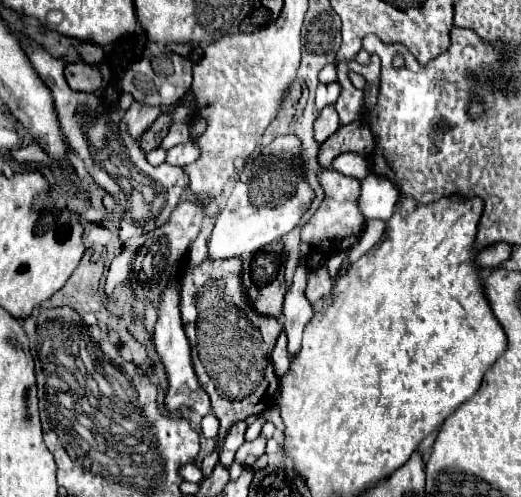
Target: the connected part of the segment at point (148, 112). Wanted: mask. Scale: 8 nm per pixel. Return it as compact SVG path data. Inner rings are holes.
M133 103L131 109L123 117L123 125L131 133L131 137L137 139L139 135L143 135L149 129L149 125L159 117L159 113L161 113L159 107L147 107L147 105Z

